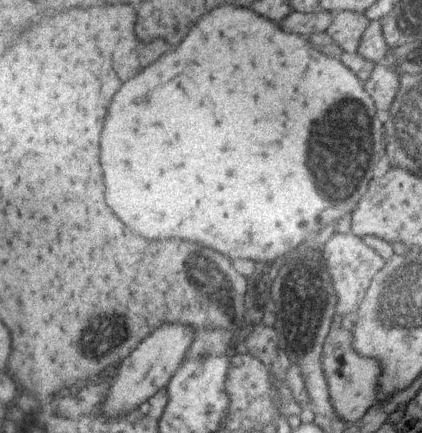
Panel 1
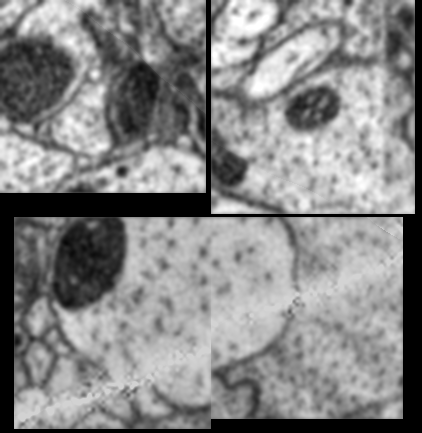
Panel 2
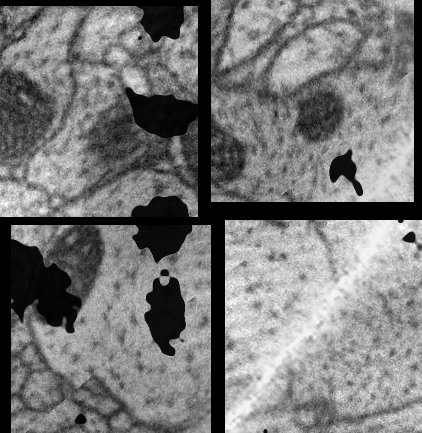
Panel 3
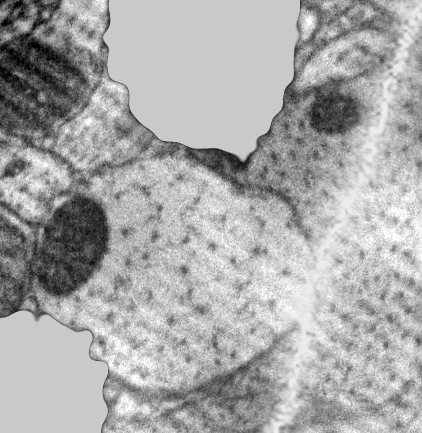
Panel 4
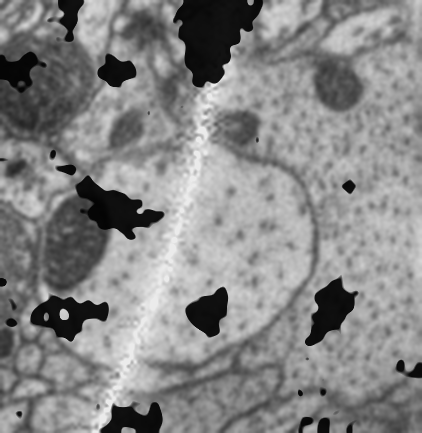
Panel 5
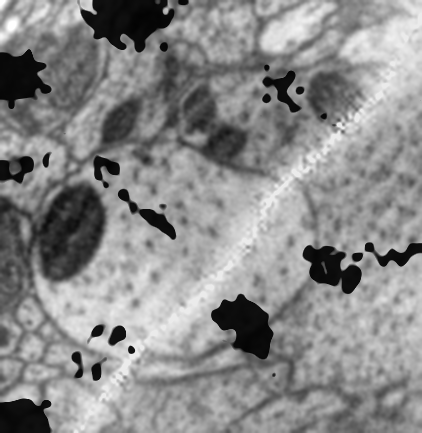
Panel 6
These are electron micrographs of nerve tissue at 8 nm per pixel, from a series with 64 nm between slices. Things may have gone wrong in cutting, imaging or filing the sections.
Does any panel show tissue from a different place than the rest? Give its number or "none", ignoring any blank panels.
none

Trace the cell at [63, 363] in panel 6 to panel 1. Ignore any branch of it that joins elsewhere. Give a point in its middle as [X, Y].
[346, 28]

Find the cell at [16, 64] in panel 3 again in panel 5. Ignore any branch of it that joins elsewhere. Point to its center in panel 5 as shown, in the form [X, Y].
[37, 81]

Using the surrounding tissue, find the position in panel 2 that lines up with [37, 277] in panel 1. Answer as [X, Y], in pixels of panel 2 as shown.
[366, 184]

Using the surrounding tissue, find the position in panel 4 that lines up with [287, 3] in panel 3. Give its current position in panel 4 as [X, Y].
[303, 23]

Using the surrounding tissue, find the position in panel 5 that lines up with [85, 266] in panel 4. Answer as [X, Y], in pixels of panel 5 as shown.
[86, 268]

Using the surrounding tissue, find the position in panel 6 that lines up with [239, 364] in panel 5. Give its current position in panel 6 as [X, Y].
[243, 363]

